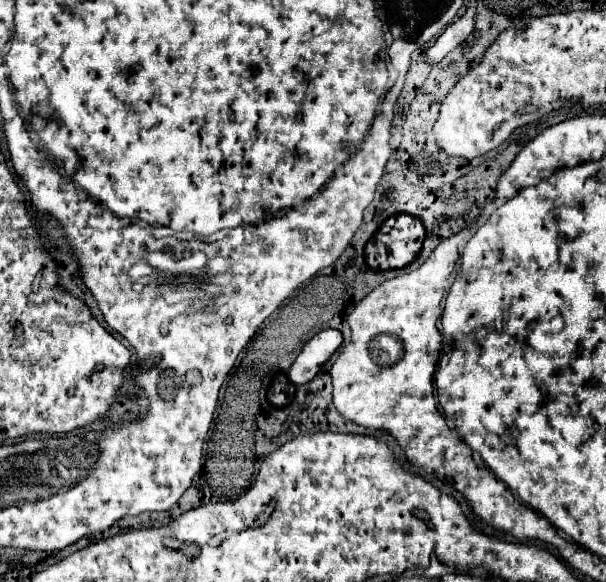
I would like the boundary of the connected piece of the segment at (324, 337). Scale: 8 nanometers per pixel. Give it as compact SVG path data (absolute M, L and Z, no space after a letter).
M322 330L314 338L310 338L294 364L288 370L288 378L292 384L308 384L322 368L322 364L338 350L342 344L342 334L338 330Z

